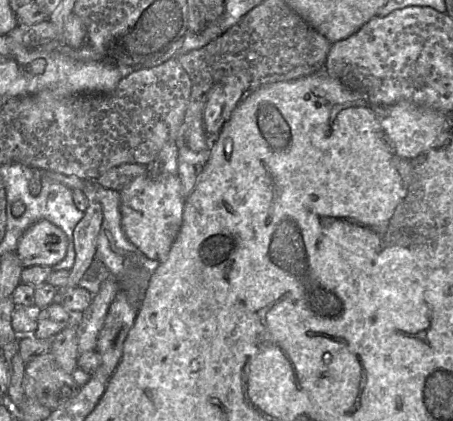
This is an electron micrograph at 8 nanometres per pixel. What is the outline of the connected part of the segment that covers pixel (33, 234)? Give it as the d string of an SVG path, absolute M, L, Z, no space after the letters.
M40 220L24 231L16 254L22 265L53 266L66 255L68 239L65 233L47 220Z

